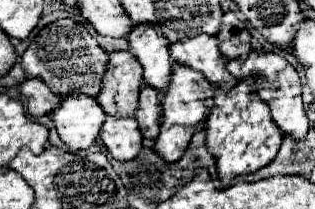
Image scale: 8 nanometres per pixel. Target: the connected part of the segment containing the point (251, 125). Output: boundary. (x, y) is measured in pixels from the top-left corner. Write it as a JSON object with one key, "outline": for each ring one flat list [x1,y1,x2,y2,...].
{"outline":[[246,78,238,82,238,86,234,86,230,92,216,90,214,106,206,120,206,148,216,160,216,170,222,186,226,186,236,176,254,174,268,166,282,144,282,132,274,124,268,104,258,98,252,86,254,78]]}

